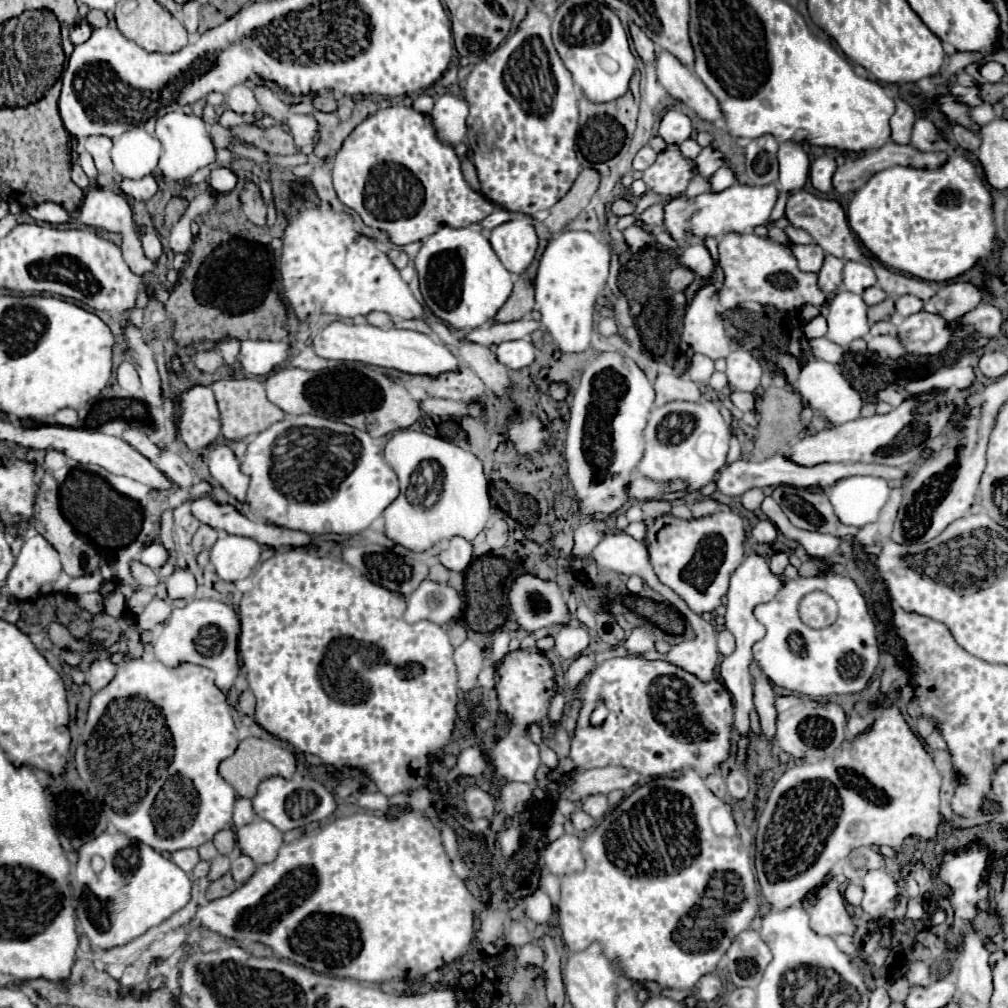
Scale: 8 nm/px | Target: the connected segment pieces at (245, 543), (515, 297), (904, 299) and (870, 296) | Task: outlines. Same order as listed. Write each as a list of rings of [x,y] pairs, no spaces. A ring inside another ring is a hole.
[[[221,536],[211,548],[211,562],[227,582],[247,578],[261,560],[261,546],[245,536]]]
[[[519,278],[515,282],[513,294],[503,304],[503,308],[497,312],[495,322],[515,322],[521,320],[525,314],[529,314],[535,306],[535,292],[533,286],[527,286],[527,278]]]
[[[899,296],[895,300],[895,310],[901,316],[911,316],[923,310],[923,300],[919,300],[917,296]]]
[[[871,286],[871,288],[867,288],[867,290],[863,292],[863,300],[865,300],[869,306],[879,304],[879,302],[883,302],[885,298],[887,298],[887,294],[885,294],[879,286]]]

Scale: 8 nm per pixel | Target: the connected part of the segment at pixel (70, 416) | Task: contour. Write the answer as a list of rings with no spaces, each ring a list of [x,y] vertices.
[[[63,408],[55,414],[55,424],[59,426],[77,426],[77,412],[73,408]]]

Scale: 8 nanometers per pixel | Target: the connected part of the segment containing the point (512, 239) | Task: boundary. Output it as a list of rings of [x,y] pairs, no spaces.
[[[513,218],[501,224],[491,232],[489,242],[503,266],[513,274],[521,274],[535,258],[537,234],[529,218]]]

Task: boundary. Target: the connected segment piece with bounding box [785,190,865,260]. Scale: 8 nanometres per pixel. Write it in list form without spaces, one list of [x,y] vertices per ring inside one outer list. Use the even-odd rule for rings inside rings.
[[[795,192],[789,196],[789,202],[787,202],[787,208],[785,208],[785,216],[789,218],[789,222],[797,228],[803,228],[807,230],[813,240],[831,256],[837,256],[841,260],[863,260],[863,252],[861,252],[861,246],[857,242],[857,238],[853,236],[853,230],[847,222],[847,216],[845,216],[845,210],[841,208],[839,202],[835,200],[827,200],[827,198],[817,198],[809,192]]]

